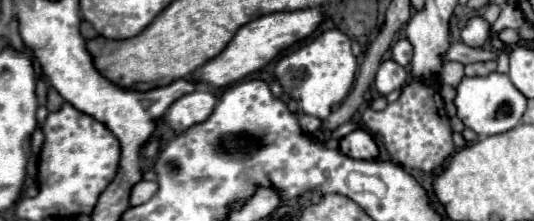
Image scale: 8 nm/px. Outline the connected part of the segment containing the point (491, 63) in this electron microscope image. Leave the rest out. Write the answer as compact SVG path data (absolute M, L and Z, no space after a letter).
M488 60L488 62L466 64L464 74L466 74L466 76L484 76L486 72L494 72L494 70L496 70L496 60Z

